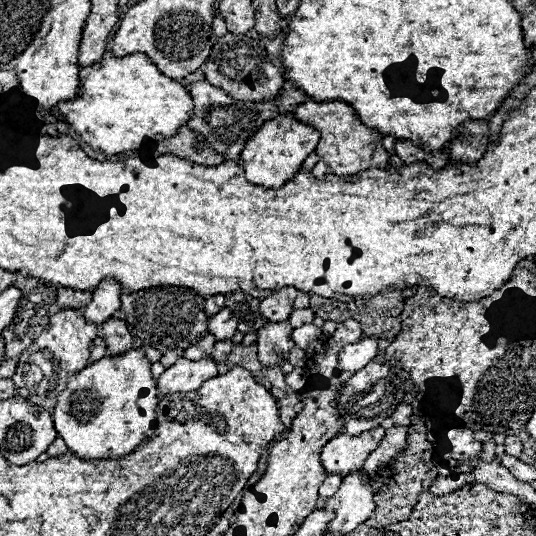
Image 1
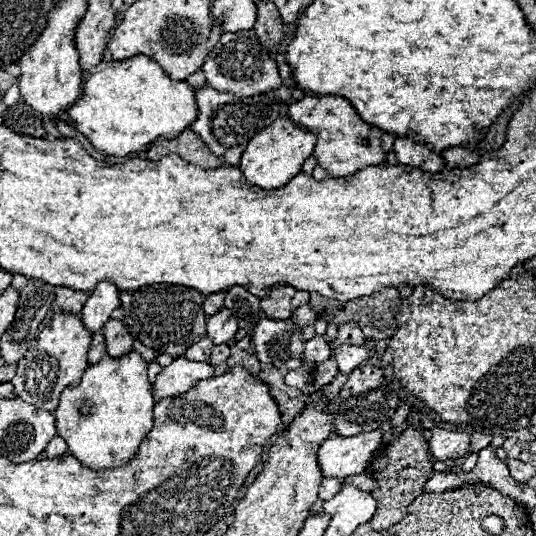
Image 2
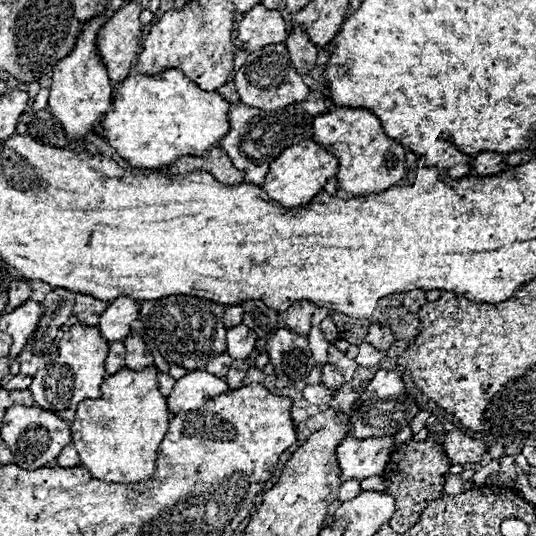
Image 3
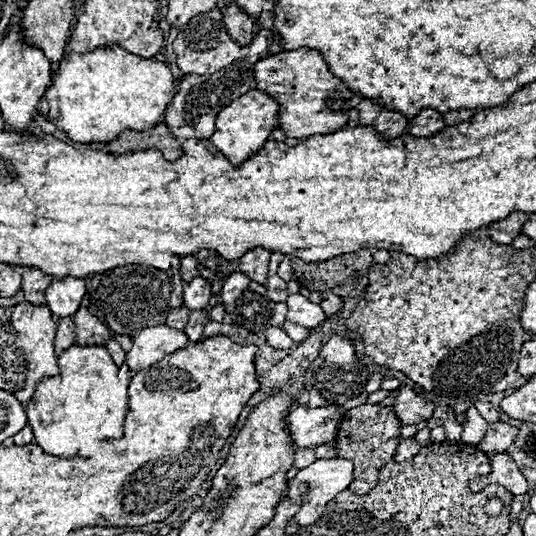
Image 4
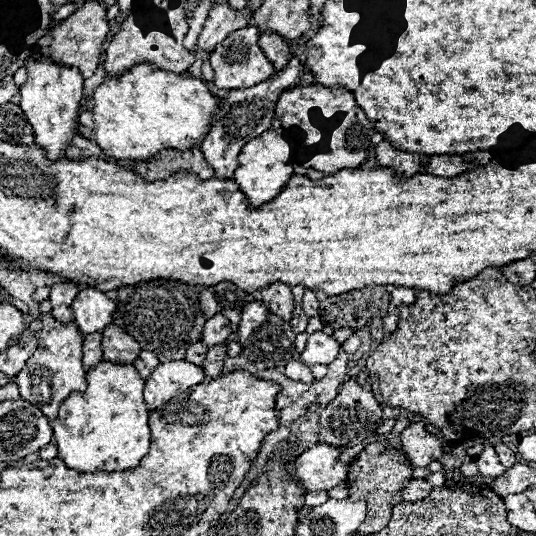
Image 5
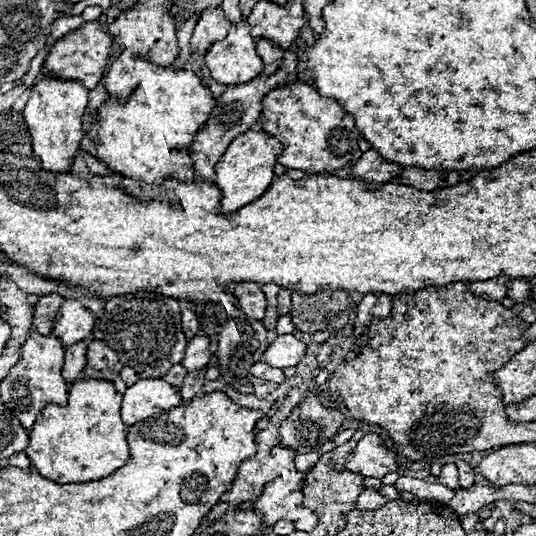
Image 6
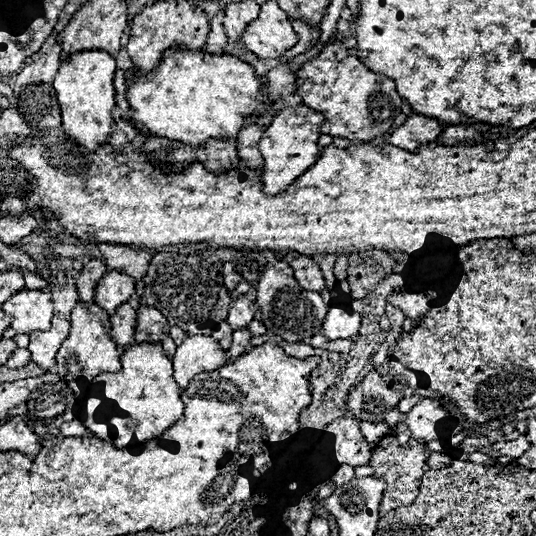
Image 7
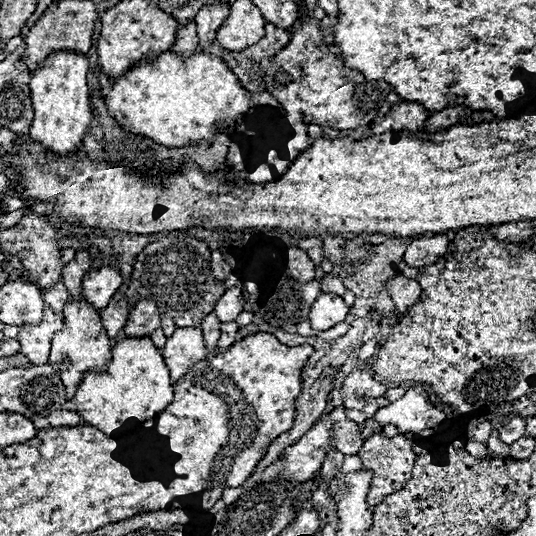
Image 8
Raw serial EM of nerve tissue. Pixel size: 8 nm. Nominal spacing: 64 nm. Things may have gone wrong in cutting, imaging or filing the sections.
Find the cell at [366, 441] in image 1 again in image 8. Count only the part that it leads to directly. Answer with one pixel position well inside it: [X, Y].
[335, 430]

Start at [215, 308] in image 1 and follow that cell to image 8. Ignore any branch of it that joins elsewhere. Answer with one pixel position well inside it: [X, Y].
[221, 269]

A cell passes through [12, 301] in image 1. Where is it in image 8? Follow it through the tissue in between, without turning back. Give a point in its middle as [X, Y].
[20, 303]

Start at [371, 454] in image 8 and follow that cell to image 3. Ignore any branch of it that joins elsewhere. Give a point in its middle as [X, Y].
[417, 473]

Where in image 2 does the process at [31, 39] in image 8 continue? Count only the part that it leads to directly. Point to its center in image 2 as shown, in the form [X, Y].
[92, 32]

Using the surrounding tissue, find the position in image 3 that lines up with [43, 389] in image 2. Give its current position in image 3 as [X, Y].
[61, 397]

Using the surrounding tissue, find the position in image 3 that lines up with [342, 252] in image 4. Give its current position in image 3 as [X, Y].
[392, 290]

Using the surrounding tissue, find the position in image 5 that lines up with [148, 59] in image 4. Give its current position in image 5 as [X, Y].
[182, 75]

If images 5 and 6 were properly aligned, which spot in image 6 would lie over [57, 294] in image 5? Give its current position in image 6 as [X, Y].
[44, 303]

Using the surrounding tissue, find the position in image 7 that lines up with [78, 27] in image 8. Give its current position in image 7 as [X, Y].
[105, 29]

